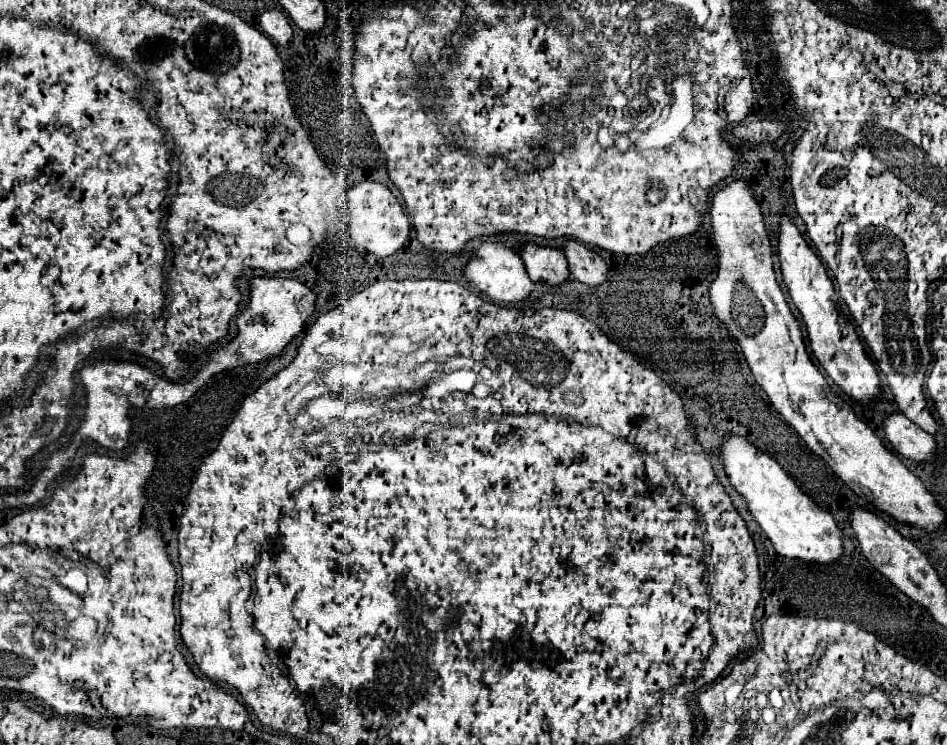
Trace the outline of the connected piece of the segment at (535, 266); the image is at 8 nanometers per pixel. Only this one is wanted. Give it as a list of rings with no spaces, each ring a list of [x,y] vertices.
[[[526,242],[518,248],[518,256],[522,258],[532,282],[548,280],[548,284],[560,284],[568,278],[568,264],[562,250],[558,248],[546,248]]]

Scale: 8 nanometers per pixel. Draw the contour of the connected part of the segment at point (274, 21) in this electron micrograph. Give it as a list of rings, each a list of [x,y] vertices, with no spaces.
[[[280,10],[264,12],[260,16],[260,26],[280,46],[288,46],[288,42],[292,40],[292,26],[290,26],[286,14]]]

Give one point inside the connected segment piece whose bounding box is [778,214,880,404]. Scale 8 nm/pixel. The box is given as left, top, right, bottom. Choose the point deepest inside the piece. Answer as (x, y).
(841, 354)

